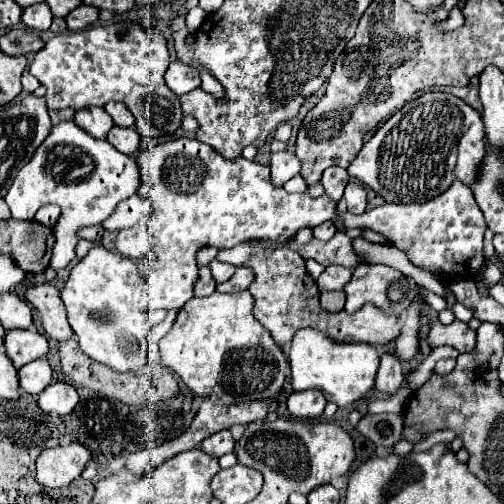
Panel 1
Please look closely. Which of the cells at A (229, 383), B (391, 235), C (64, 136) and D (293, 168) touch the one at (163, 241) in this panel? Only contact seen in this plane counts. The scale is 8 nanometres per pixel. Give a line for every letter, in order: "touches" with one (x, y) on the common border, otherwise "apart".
A: touches (185, 303)
B: touches (339, 219)
C: touches (139, 174)
D: touches (270, 179)

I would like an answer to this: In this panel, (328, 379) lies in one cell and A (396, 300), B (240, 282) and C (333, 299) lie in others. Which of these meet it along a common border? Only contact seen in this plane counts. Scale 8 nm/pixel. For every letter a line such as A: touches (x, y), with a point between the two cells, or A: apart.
A: apart
B: apart
C: apart

